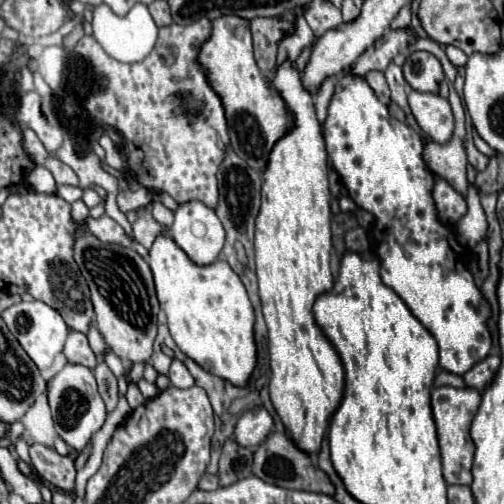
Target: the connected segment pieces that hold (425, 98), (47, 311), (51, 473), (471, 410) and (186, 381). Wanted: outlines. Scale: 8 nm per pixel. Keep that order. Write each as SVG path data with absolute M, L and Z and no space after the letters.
M412 89L412 93L408 93L408 105L424 135L434 139L436 143L450 141L454 131L454 117L448 99Z
M22 301L22 303L16 303L16 305L8 307L2 313L2 319L8 325L10 333L20 341L22 349L36 363L38 369L48 369L52 365L54 357L58 353L62 353L64 341L66 341L66 335L68 335L68 327L66 327L62 315L54 307L50 307L50 305L42 303L42 301L30 301L30 303Z
M32 443L30 445L30 463L34 469L50 483L54 483L60 489L72 491L74 489L74 461L72 457L60 455L56 449L46 447L42 443Z
M434 387L432 389L432 411L438 427L440 439L440 453L442 453L442 467L444 479L448 485L470 485L472 483L472 459L474 459L474 443L470 437L470 423L480 405L480 391L472 387Z
M172 359L168 377L170 377L170 383L172 383L174 387L178 387L178 389L188 389L188 387L194 385L194 377L190 375L188 367L186 367L182 361L178 361L178 359Z

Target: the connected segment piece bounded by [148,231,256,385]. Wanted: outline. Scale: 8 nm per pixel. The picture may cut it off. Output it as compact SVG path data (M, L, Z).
M162 231L150 247L148 265L154 273L160 307L168 317L176 345L202 369L234 383L246 385L256 365L254 309L246 287L226 261L196 265L176 241Z

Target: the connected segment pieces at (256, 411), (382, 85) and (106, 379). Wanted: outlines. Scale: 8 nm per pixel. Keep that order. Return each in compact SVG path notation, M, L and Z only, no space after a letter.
M254 407L238 419L234 439L242 447L256 449L268 437L268 433L272 433L272 429L274 429L272 415L264 407Z
M368 71L366 73L366 81L370 83L370 87L376 91L378 99L388 105L390 103L390 89L388 89L388 83L386 83L386 77L382 71Z
M98 363L96 369L94 369L94 375L96 375L96 381L98 381L98 389L100 389L100 395L106 403L106 409L112 411L118 403L118 387L116 387L116 377L114 373L108 369L106 363Z

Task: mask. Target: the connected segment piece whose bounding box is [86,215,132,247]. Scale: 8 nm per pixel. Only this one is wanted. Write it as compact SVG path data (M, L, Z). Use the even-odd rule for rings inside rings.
M102 215L102 217L98 217L98 219L88 217L88 219L86 219L86 227L88 227L88 231L90 231L94 237L98 237L100 241L108 241L108 239L110 239L112 243L132 247L130 237L128 237L128 235L124 233L124 229L122 229L118 223L114 223L108 215Z

